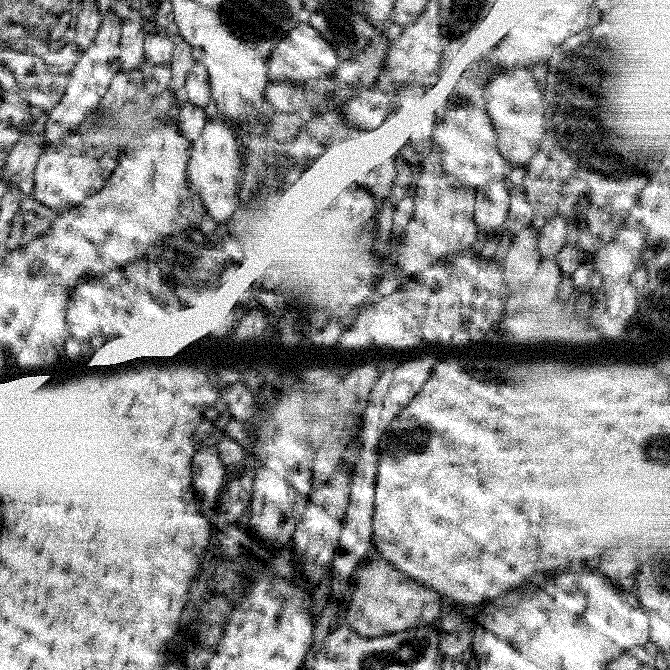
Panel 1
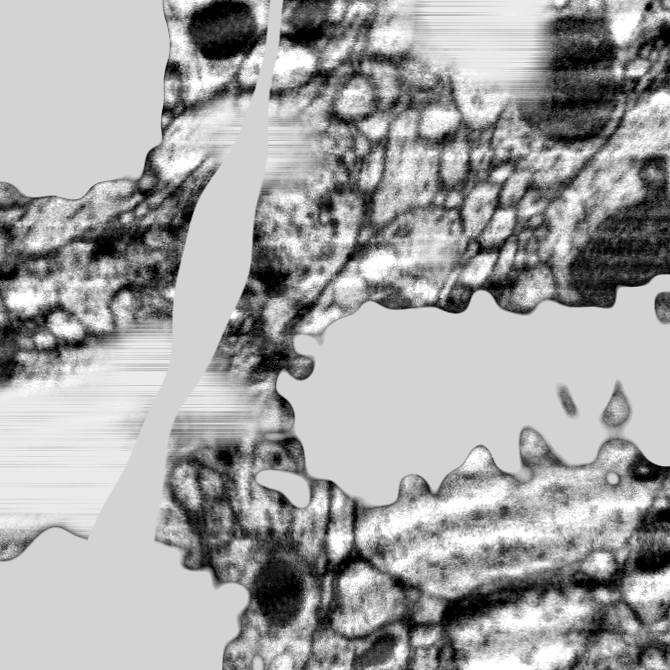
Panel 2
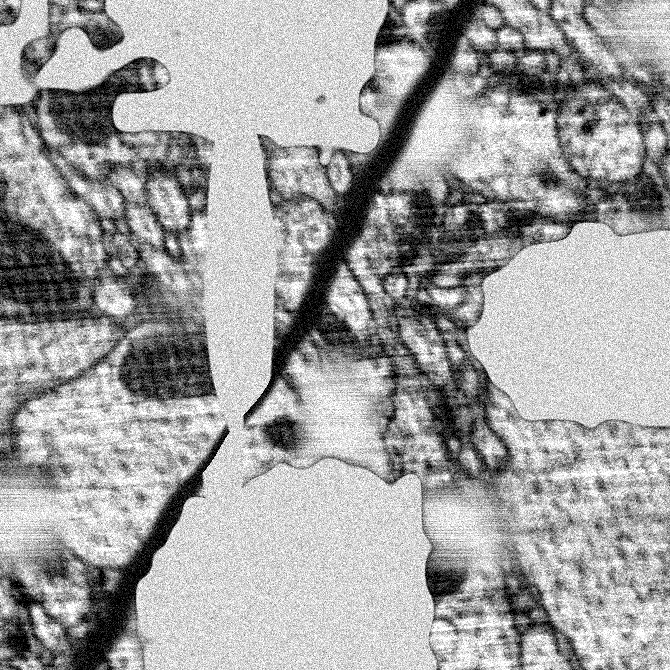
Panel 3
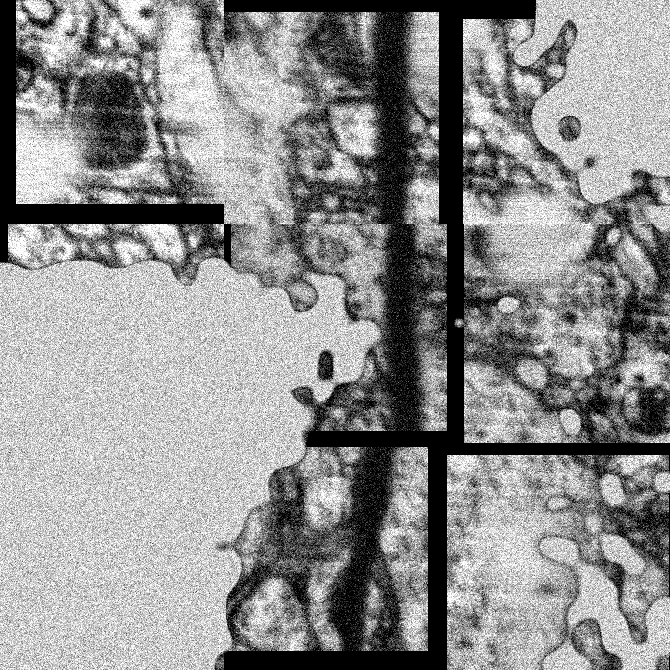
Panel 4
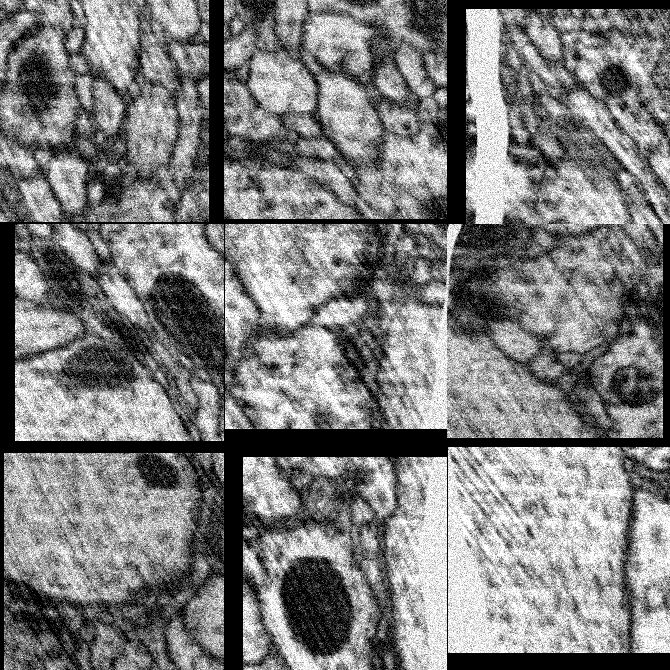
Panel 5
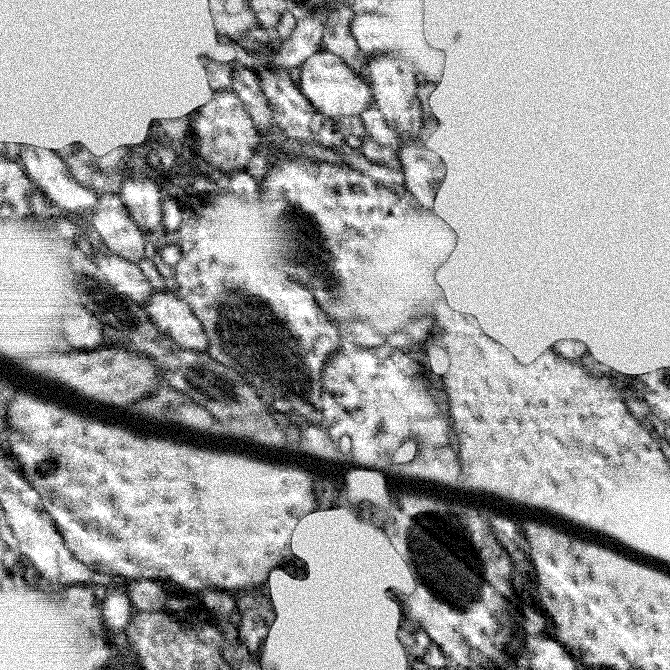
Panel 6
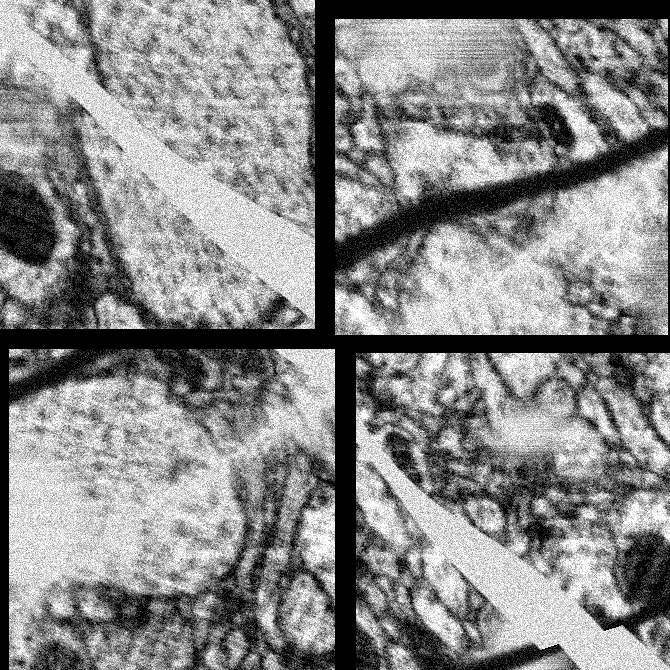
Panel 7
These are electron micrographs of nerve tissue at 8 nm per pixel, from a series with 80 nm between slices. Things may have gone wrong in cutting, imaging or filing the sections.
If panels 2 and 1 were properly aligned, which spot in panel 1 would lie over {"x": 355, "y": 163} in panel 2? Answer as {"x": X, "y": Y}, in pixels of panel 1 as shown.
{"x": 393, "y": 191}

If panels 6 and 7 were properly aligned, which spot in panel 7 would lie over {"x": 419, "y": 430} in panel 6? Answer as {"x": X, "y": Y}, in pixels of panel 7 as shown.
{"x": 51, "y": 10}

